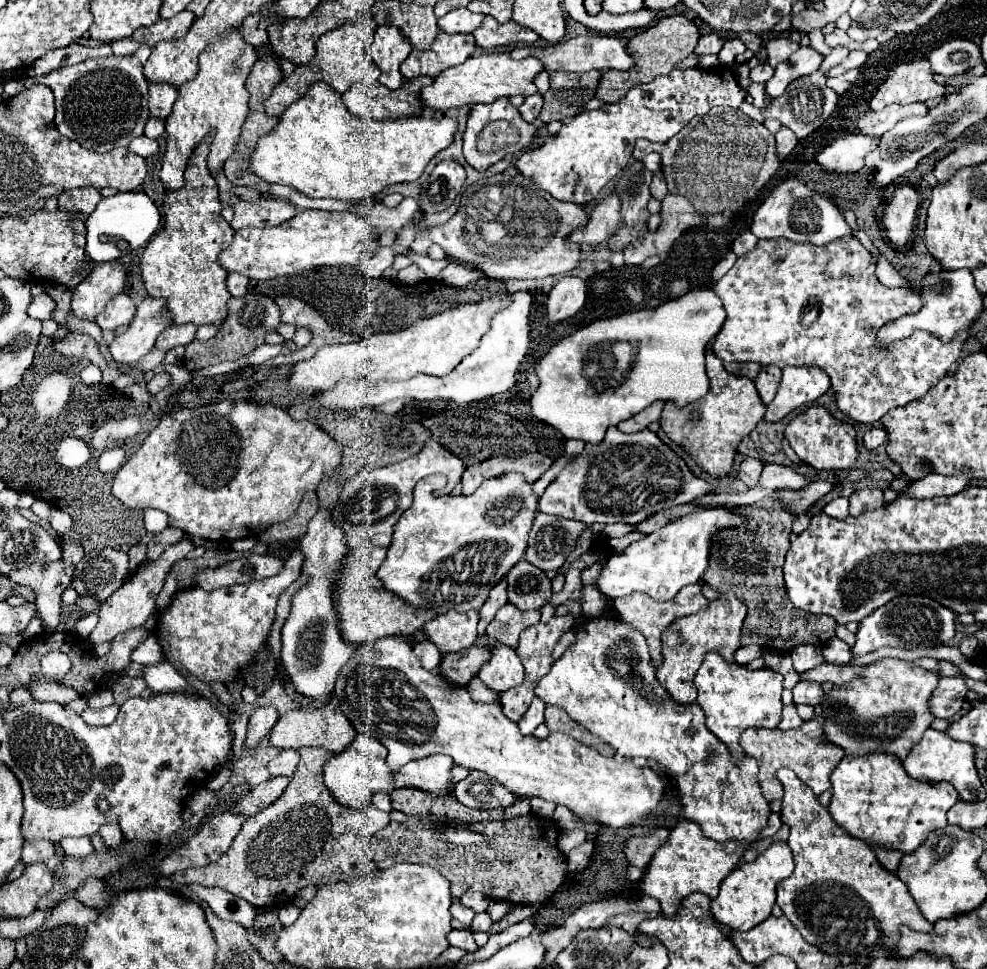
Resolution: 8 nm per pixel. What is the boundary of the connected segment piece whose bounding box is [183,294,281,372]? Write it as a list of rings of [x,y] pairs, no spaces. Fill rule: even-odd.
[[[245,294],[241,298],[231,298],[229,300],[229,316],[225,320],[225,326],[209,340],[193,340],[187,346],[183,366],[189,372],[203,370],[207,366],[219,364],[219,362],[235,362],[243,356],[249,356],[255,348],[259,348],[265,342],[265,334],[273,332],[281,322],[279,306],[275,304],[273,298],[263,296],[263,294]]]

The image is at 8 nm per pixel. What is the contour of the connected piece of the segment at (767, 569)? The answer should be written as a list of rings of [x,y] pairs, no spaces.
[[[723,506],[725,510],[737,512],[747,518],[741,528],[729,528],[721,536],[713,536],[713,548],[709,552],[709,568],[705,570],[703,582],[711,588],[727,588],[737,594],[739,600],[749,608],[741,630],[741,646],[759,644],[765,650],[791,652],[799,644],[823,646],[835,636],[837,622],[825,614],[801,612],[785,598],[783,562],[789,550],[789,534],[793,516],[785,510],[765,510],[759,506]]]

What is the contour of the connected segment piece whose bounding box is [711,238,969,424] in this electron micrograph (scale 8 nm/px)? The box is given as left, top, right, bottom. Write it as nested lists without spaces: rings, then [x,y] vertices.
[[[779,238],[779,240],[759,240],[757,248],[741,258],[737,258],[735,266],[717,282],[715,286],[715,292],[717,296],[721,298],[723,306],[725,306],[725,312],[727,312],[727,320],[721,328],[721,332],[715,336],[713,344],[711,344],[711,350],[715,356],[719,356],[719,360],[723,362],[757,362],[761,366],[779,366],[779,368],[785,368],[785,366],[815,366],[815,368],[821,368],[827,372],[829,380],[831,380],[831,390],[835,394],[835,404],[841,412],[845,412],[849,418],[853,418],[855,422],[861,422],[861,424],[875,424],[885,412],[889,412],[891,408],[897,408],[897,406],[905,406],[907,402],[911,402],[913,398],[921,398],[933,384],[937,384],[939,378],[943,378],[947,374],[947,370],[959,360],[961,352],[963,352],[963,346],[965,342],[969,340],[969,330],[963,330],[959,332],[949,344],[941,342],[935,334],[931,332],[925,332],[925,330],[915,330],[909,338],[905,340],[899,340],[899,342],[893,342],[891,346],[887,346],[885,350],[877,346],[877,332],[881,326],[885,326],[887,322],[893,322],[897,320],[899,316],[905,316],[905,314],[915,314],[923,308],[923,300],[919,296],[919,292],[915,290],[909,290],[909,288],[887,288],[883,286],[877,276],[875,276],[875,264],[871,264],[871,254],[867,252],[867,248],[857,240],[857,238],[837,238],[833,242],[829,242],[827,246],[815,246],[815,244],[797,244],[797,242],[791,242],[791,240],[785,240],[785,238]]]

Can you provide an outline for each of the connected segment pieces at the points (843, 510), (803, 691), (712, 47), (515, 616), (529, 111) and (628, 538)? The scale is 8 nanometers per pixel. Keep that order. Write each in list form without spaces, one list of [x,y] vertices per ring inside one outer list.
[[[833,498],[831,502],[825,504],[823,508],[825,514],[829,514],[831,518],[847,518],[849,516],[849,500],[847,498]]]
[[[801,680],[795,688],[793,688],[793,704],[811,704],[817,706],[821,702],[823,690],[819,682],[809,682],[809,680]]]
[[[707,32],[707,34],[703,34],[699,38],[699,44],[697,44],[695,52],[697,54],[715,54],[715,52],[719,52],[723,48],[723,44],[725,44],[725,36],[727,34],[723,34],[723,32]]]
[[[505,604],[497,612],[493,622],[487,626],[487,636],[505,644],[505,646],[509,646],[509,648],[517,648],[521,630],[535,624],[540,618],[540,610],[522,612],[517,610],[513,604]]]
[[[537,92],[537,94],[525,98],[525,102],[519,106],[519,112],[527,122],[533,122],[533,120],[537,120],[541,106],[543,106],[543,96]]]
[[[631,532],[619,538],[609,539],[608,544],[611,546],[611,552],[623,552],[623,550],[625,550],[629,544],[641,540],[641,538],[644,537],[645,534],[640,532]]]

